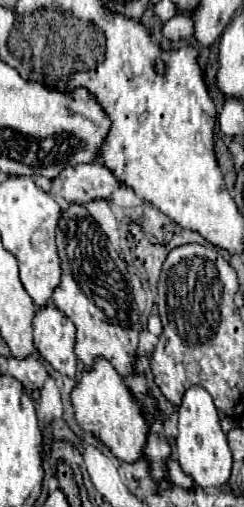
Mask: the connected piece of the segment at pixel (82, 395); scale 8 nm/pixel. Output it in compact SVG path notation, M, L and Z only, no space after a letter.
M98 356L90 370L82 368L80 380L76 382L72 394L72 408L76 414L76 422L82 430L98 436L110 452L120 460L136 460L142 454L142 444L146 444L146 420L144 414L128 390L122 376L114 370L114 366Z

